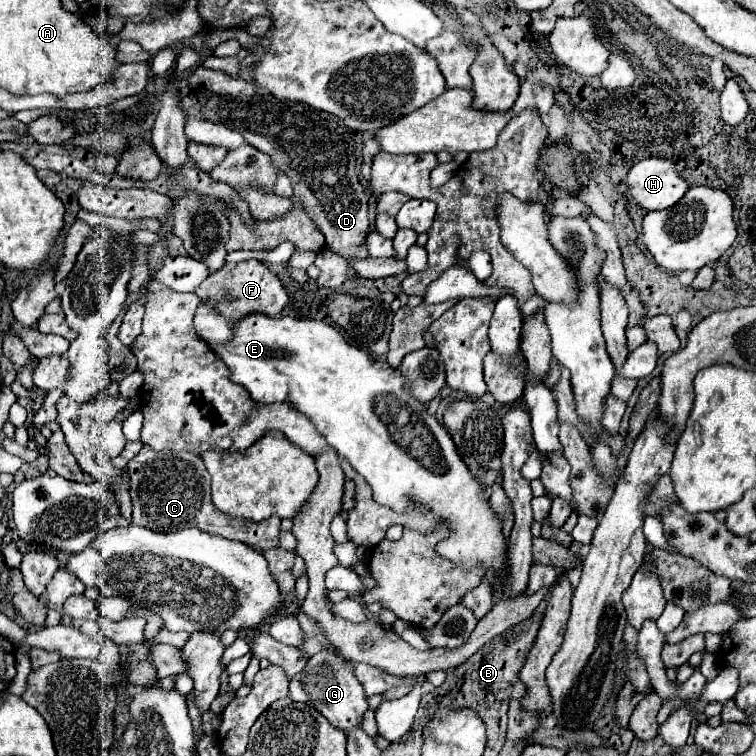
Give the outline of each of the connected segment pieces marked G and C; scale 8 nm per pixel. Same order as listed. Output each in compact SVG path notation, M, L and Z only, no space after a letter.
M320 651L314 657L310 657L308 665L304 667L304 673L298 673L290 681L290 697L294 701L314 705L332 725L336 725L346 733L350 733L354 727L362 723L362 715L368 709L364 687L354 677L352 669L344 665L344 657L340 657L334 651Z
M142 447L142 451L128 461L126 471L130 475L132 521L136 525L160 533L174 533L186 527L198 527L210 535L250 543L256 551L262 553L278 547L278 517L256 523L248 519L228 517L226 513L216 511L210 499L210 477L200 455L192 455L188 451L154 451L150 447Z

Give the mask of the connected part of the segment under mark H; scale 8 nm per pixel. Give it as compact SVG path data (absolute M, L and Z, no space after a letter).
M660 157L636 163L626 175L626 185L630 197L646 211L676 205L690 187L688 181L680 177L674 163Z

